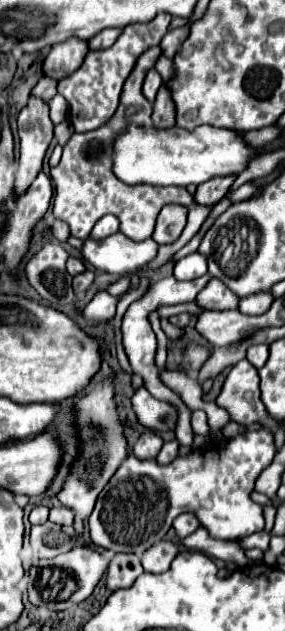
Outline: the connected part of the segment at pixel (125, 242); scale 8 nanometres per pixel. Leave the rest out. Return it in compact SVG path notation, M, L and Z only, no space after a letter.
M122 232L106 236L104 240L86 238L80 254L100 272L110 274L132 274L136 268L150 262L158 252L158 244L148 238L144 242L134 242Z

